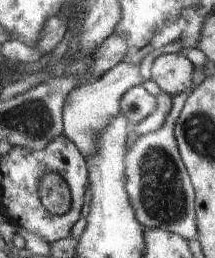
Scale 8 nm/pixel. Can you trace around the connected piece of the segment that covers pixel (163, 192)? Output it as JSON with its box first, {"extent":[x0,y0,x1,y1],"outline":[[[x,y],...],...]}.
{"extent":[126,92,199,240],"outline":[[[189,92],[172,96],[172,106],[161,129],[153,133],[138,135],[137,141],[129,147],[126,156],[126,189],[136,213],[137,221],[145,229],[164,229],[180,235],[185,240],[199,237],[196,221],[196,203],[193,187],[189,183],[187,167],[180,156],[179,143],[176,141],[175,127]]]}

